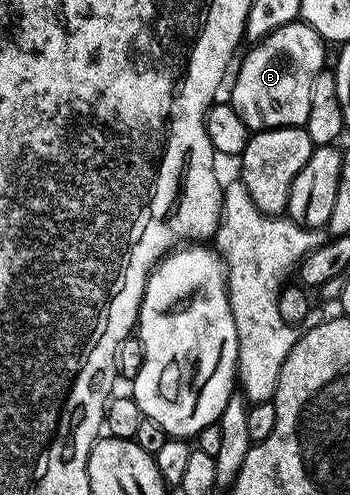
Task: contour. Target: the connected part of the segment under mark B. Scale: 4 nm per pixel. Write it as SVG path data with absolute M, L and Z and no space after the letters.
M294 21L275 29L254 47L257 48L250 53L249 60L237 71L237 80L233 83L233 96L231 96L233 106L253 133L270 127L304 127L311 113L311 91L315 85L315 79L327 67L326 40L322 39L321 34L309 23Z

